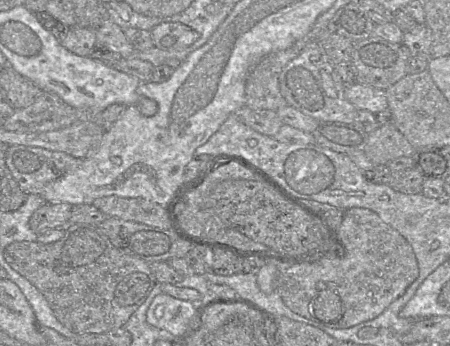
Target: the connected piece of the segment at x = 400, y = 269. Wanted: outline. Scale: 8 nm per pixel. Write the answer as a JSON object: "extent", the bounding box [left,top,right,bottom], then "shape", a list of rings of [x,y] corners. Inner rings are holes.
{"extent":[275,207,419,329],"shape":[[[359,207],[344,210],[343,220],[334,235],[335,243],[331,241],[331,250],[319,252],[319,257],[315,260],[288,267],[281,266],[275,281],[275,291],[278,292],[284,304],[294,313],[315,322],[324,323],[331,328],[346,329],[372,320],[383,313],[418,278],[419,267],[409,242],[372,210]],[[319,282],[328,284],[331,290],[340,297],[340,314],[335,320],[320,321],[313,313],[313,303],[322,291],[318,289]]]}

